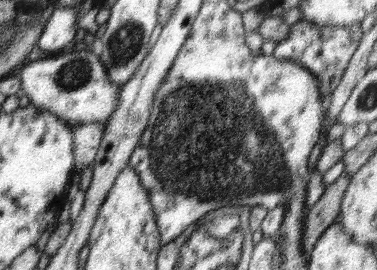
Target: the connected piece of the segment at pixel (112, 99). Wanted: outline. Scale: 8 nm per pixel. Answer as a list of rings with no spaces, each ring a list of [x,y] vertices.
[[[87,48],[26,62],[17,69],[16,74],[33,106],[48,110],[74,126],[98,122],[105,129],[118,108],[119,90],[124,85],[109,80],[107,72],[101,58]]]

